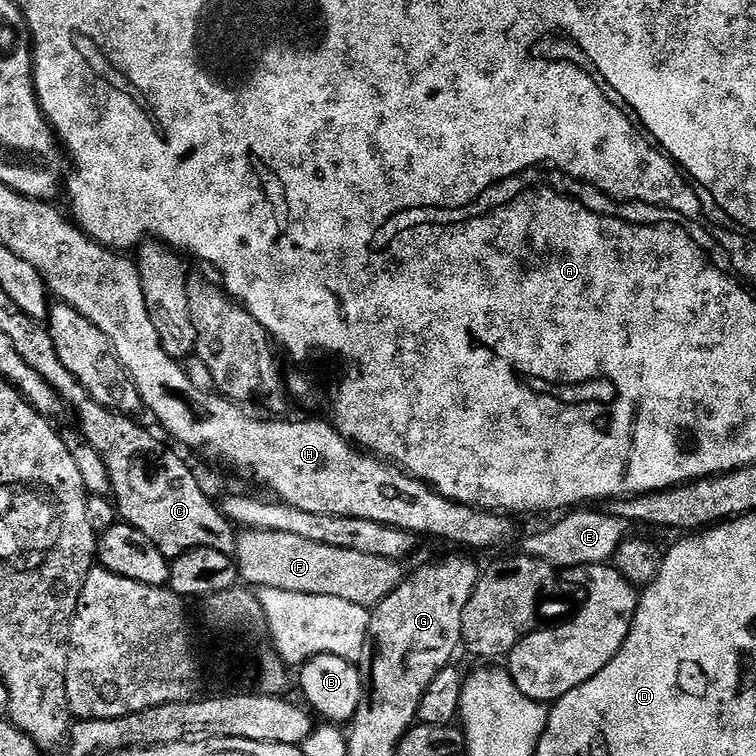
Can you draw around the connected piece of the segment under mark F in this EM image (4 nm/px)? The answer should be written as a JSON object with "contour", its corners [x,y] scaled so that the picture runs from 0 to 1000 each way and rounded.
{"contour":[[[321,700],[312,710],[310,739],[317,767],[335,779],[437,786],[488,807],[515,788],[537,761],[530,742],[474,733],[474,728],[447,728],[447,722],[426,722],[426,717],[410,717],[410,712],[394,712],[394,706],[378,706],[373,701]]]}

